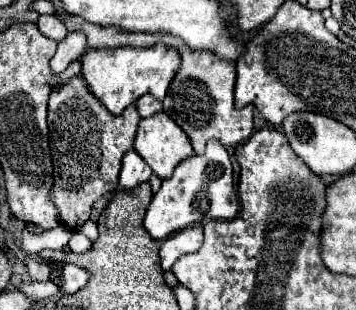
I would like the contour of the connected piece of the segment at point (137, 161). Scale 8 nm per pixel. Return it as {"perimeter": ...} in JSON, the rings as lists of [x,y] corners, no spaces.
{"perimeter":[[[131,149],[123,157],[123,169],[121,169],[121,175],[119,175],[119,187],[121,189],[133,189],[139,183],[149,181],[151,175],[153,175],[151,167],[147,167],[147,163],[143,163],[143,157],[135,149]]]}

